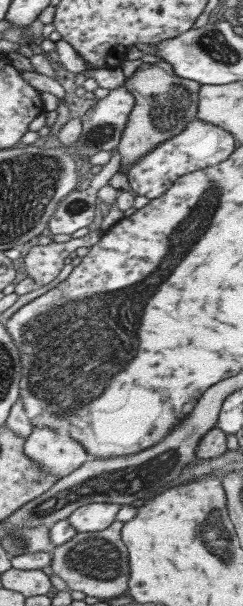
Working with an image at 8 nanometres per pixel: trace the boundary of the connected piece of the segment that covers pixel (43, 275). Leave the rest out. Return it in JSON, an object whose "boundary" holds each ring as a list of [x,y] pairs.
{"boundary":[[[100,232],[92,233],[89,237],[69,239],[66,242],[50,241],[48,244],[32,246],[24,256],[24,270],[38,287],[48,284],[56,278],[58,272],[68,261],[68,254],[80,246],[88,246],[97,239]]]}

